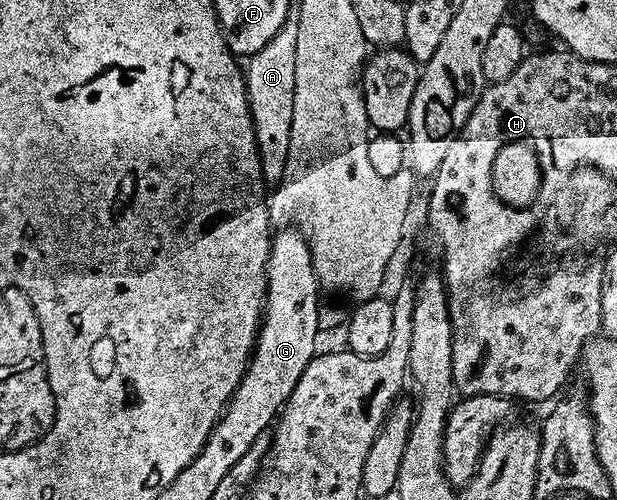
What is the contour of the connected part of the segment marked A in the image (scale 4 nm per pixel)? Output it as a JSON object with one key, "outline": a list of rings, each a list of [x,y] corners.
{"outline":[[[297,17],[284,20],[280,32],[260,48],[260,52],[249,55],[244,66],[246,99],[250,105],[252,124],[256,132],[256,148],[261,156],[264,182],[279,185],[287,174],[287,156],[292,132],[292,100],[296,96],[296,32]]]}

